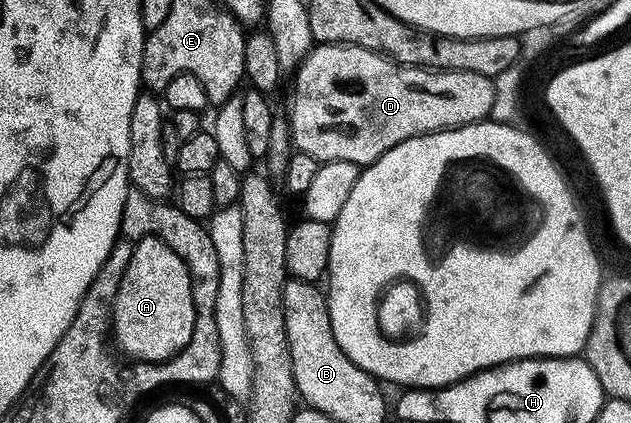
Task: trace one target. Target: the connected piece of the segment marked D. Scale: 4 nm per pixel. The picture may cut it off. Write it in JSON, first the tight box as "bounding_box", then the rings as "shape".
{"bounding_box":[288,44,494,166],"shape":[[[323,44],[311,48],[302,63],[298,65],[294,76],[294,89],[290,92],[290,116],[288,123],[290,126],[290,139],[293,147],[304,154],[312,154],[319,162],[327,160],[339,160],[340,162],[352,162],[359,166],[365,166],[376,162],[392,146],[404,142],[413,136],[422,136],[425,132],[440,132],[444,128],[463,128],[466,124],[476,124],[485,121],[492,110],[494,101],[494,82],[491,77],[484,74],[468,74],[467,72],[439,72],[429,68],[407,68],[405,64],[396,64],[393,60],[388,60],[376,52],[369,52],[360,46],[351,44]]]}

